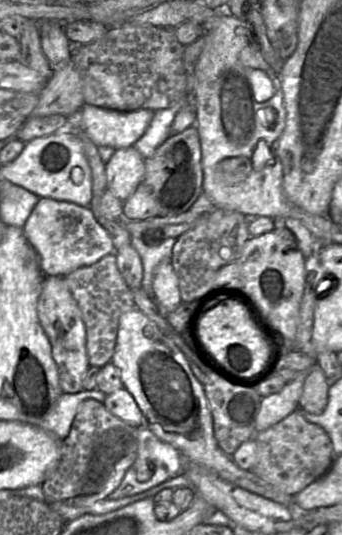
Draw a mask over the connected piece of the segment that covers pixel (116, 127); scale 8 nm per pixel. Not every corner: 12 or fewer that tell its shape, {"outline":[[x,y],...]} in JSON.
{"outline":[[88,104],[84,131],[97,146],[133,146],[154,111],[120,112]]}

